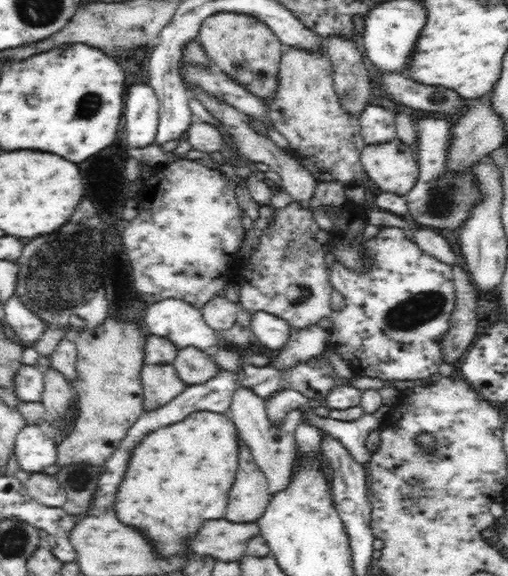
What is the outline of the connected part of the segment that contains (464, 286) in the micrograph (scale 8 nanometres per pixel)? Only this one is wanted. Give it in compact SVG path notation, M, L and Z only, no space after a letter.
M458 264L453 265L452 270L456 304L450 317L448 332L441 342L441 350L443 362L457 365L478 336L475 331L475 312L479 295L469 272Z

